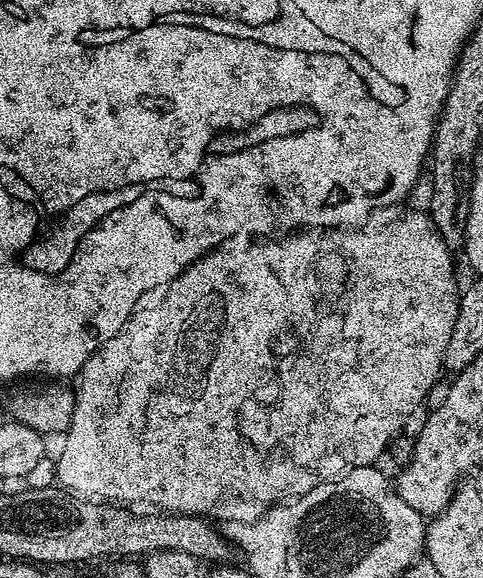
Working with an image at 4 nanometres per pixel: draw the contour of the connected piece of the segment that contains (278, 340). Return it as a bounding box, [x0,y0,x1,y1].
[56,206,460,517]

